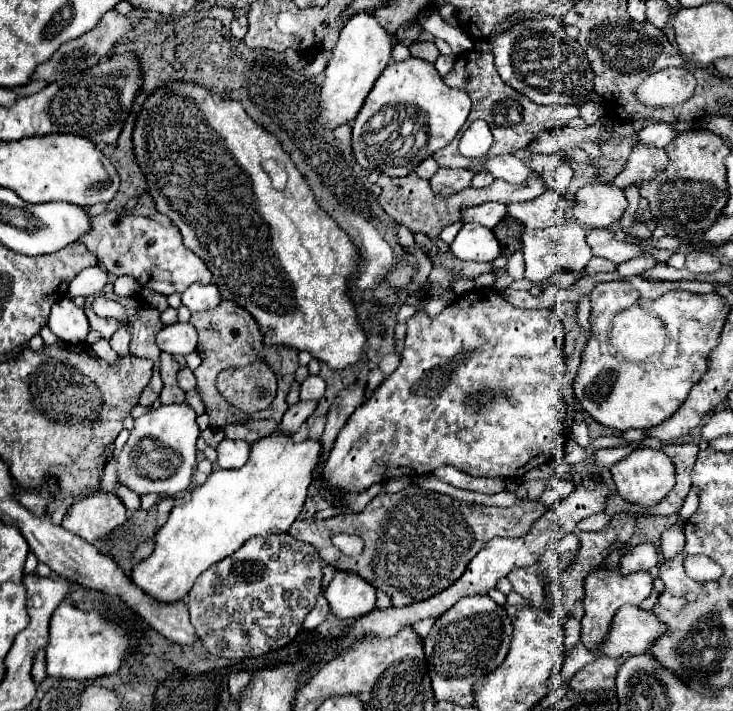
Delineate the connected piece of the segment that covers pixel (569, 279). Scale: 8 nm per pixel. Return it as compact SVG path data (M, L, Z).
M557 272L549 278L551 284L557 284L557 286L563 286L563 288L569 288L573 286L573 282L577 282L577 274L571 274L571 272Z

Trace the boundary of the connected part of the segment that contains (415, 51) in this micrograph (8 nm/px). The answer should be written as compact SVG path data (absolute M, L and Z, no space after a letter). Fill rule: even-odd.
M415 42L409 46L409 50L411 50L411 56L421 58L421 60L431 62L431 64L439 58L439 50L435 48L433 42Z

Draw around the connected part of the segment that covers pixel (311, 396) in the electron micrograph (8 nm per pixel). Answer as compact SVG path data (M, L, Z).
M307 376L307 380L301 384L301 400L321 400L325 394L325 382L319 376Z

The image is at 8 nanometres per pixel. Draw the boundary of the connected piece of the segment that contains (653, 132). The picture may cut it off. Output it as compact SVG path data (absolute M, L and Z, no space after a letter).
M659 122L659 124L649 124L647 128L639 130L637 134L637 146L653 146L653 148L665 148L665 144L669 144L669 140L675 138L675 130L671 128L671 124L667 122Z

